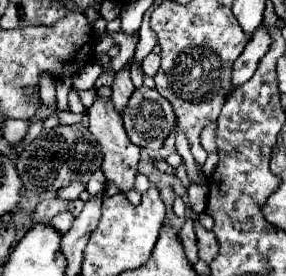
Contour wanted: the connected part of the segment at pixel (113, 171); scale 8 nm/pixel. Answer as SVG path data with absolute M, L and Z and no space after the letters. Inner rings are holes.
M95 99L93 105L87 109L87 115L89 115L89 131L93 133L93 137L103 149L103 173L109 183L115 183L121 189L121 193L125 193L127 189L133 187L133 181L135 181L137 163L139 163L139 147L129 141L123 129L123 119L117 115L111 101Z

